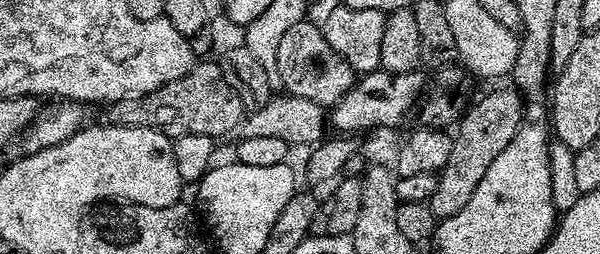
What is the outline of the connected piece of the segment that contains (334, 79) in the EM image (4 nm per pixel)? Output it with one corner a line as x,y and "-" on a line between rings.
310,19
296,22
280,38
280,46
276,49
276,66
282,79
281,87
289,95
299,96
330,108
348,92
356,79
355,71
324,38
321,27

